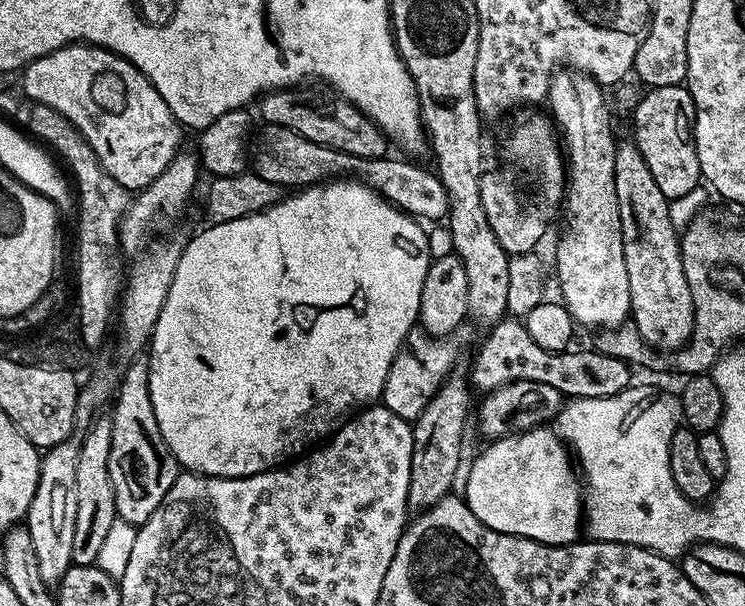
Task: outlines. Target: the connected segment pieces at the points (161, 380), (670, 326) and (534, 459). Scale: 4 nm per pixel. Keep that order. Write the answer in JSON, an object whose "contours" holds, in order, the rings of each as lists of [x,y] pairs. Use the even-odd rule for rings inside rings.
{"contours":[[[[337,178],[293,191],[258,214],[234,218],[234,222],[212,224],[205,232],[198,233],[188,245],[183,245],[162,314],[158,314],[158,322],[152,331],[148,356],[148,385],[154,418],[177,465],[202,476],[222,478],[242,478],[269,472],[299,457],[309,446],[323,441],[346,418],[375,405],[384,395],[386,374],[390,374],[390,366],[398,350],[420,319],[422,282],[426,282],[426,270],[430,263],[428,236],[423,227],[425,225],[419,219],[395,208],[367,184],[351,178]]],[[[631,138],[621,139],[616,145],[614,191],[618,193],[618,218],[622,218],[626,278],[630,278],[631,323],[649,348],[671,354],[692,336],[694,298],[690,298],[690,282],[686,282],[686,270],[682,270],[680,236],[672,225],[670,202],[658,190],[646,158]]],[[[545,426],[529,432],[519,432],[516,436],[504,436],[501,440],[491,441],[487,446],[489,448],[477,458],[469,470],[468,481],[464,484],[464,492],[462,491],[462,499],[474,514],[474,518],[490,526],[490,530],[521,536],[539,544],[577,543],[582,536],[584,520],[582,484],[570,459],[569,449],[559,435],[551,427]]]]}

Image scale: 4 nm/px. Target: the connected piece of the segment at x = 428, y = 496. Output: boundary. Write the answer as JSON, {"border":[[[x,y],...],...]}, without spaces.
{"border":[[[453,374],[445,380],[434,398],[430,398],[426,410],[422,410],[422,414],[412,424],[414,450],[410,458],[409,513],[425,512],[453,491],[452,483],[455,482],[456,471],[460,468],[460,451],[464,448],[464,427],[468,420],[470,424],[472,396],[474,397],[474,392],[470,387],[469,377]]]}

